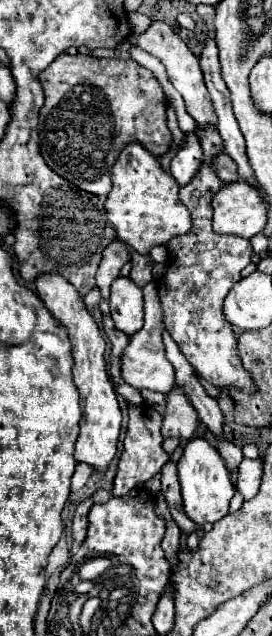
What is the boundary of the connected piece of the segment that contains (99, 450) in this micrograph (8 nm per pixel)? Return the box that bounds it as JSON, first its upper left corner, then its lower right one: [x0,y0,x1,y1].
[35,273,121,471]

